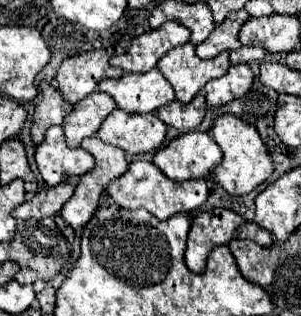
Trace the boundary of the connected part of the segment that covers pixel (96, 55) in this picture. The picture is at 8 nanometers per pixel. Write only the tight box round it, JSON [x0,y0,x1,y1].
[55,47,123,105]

